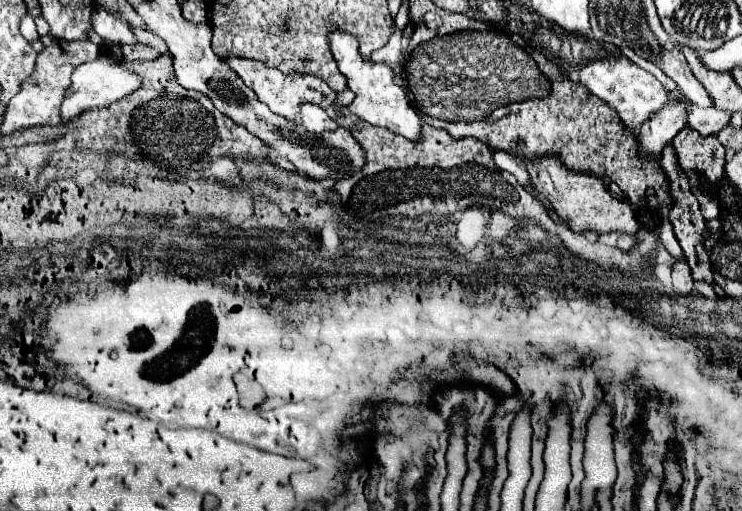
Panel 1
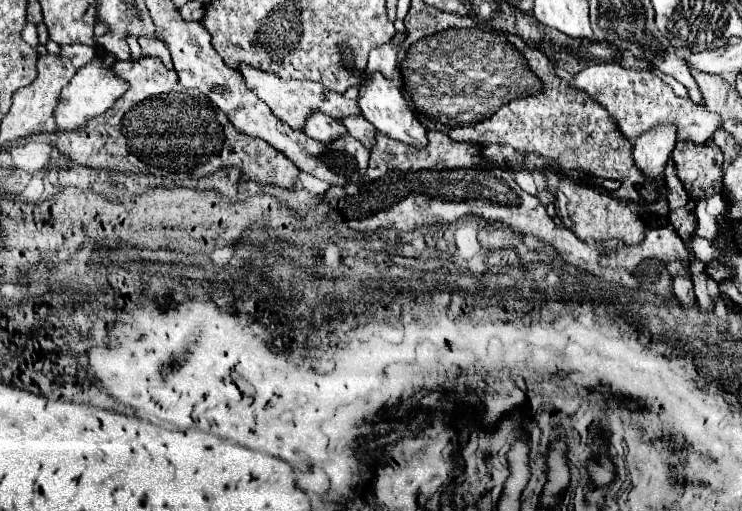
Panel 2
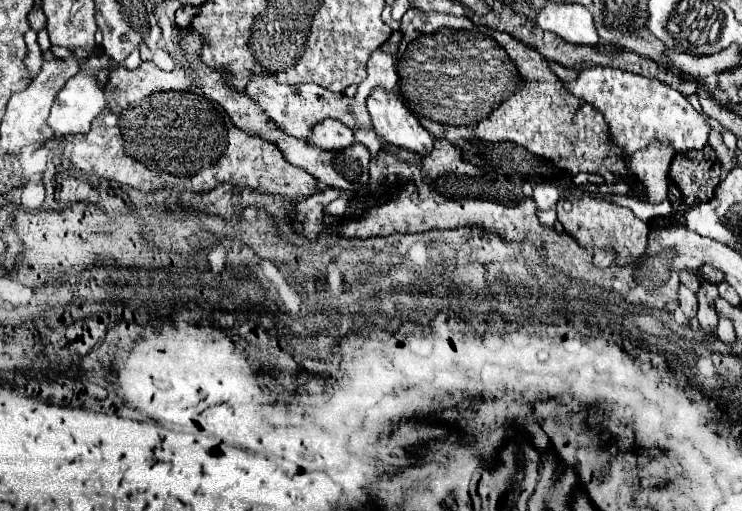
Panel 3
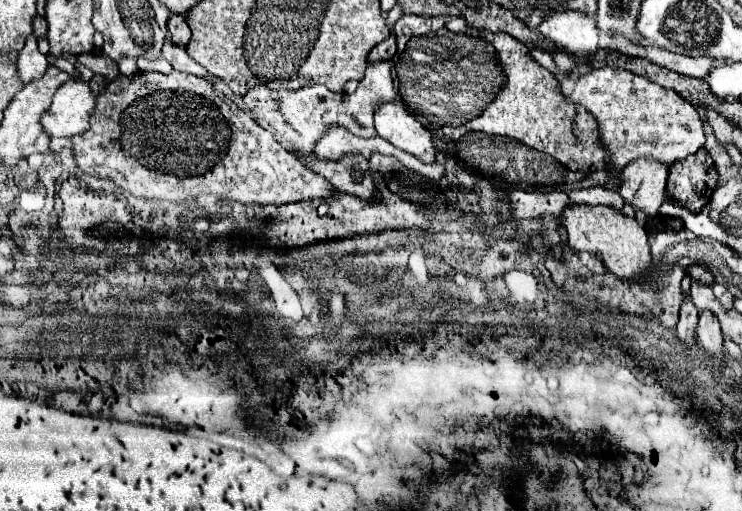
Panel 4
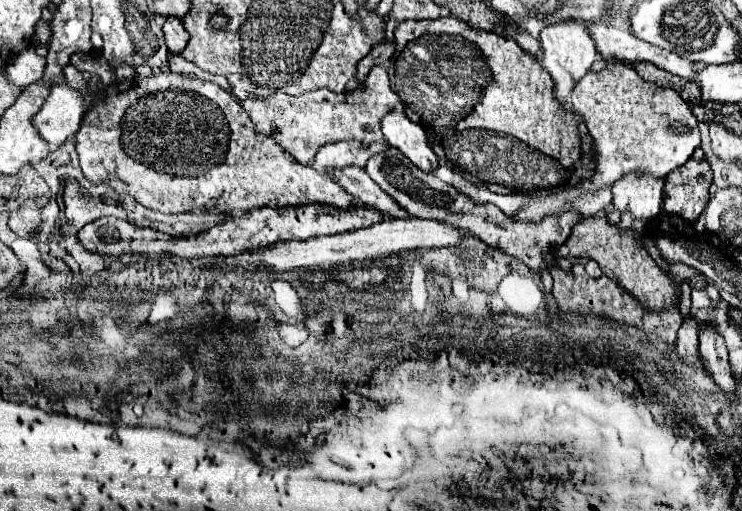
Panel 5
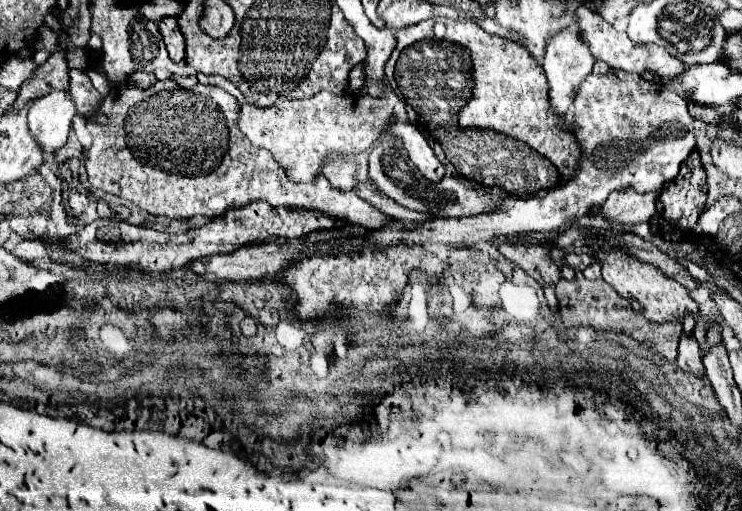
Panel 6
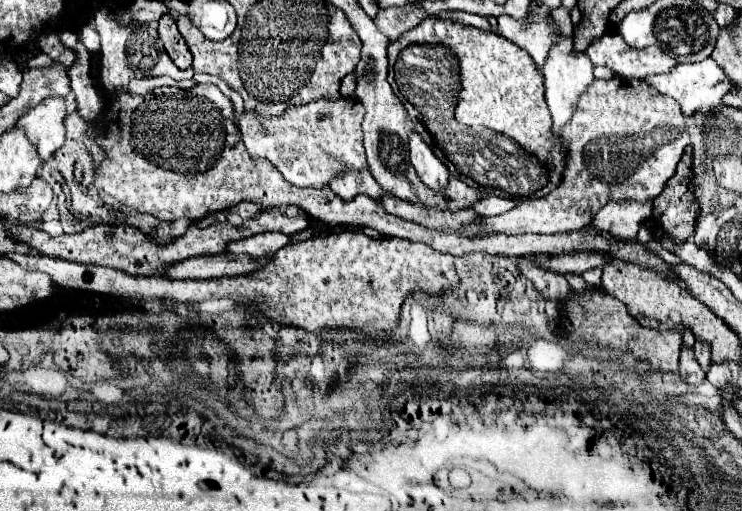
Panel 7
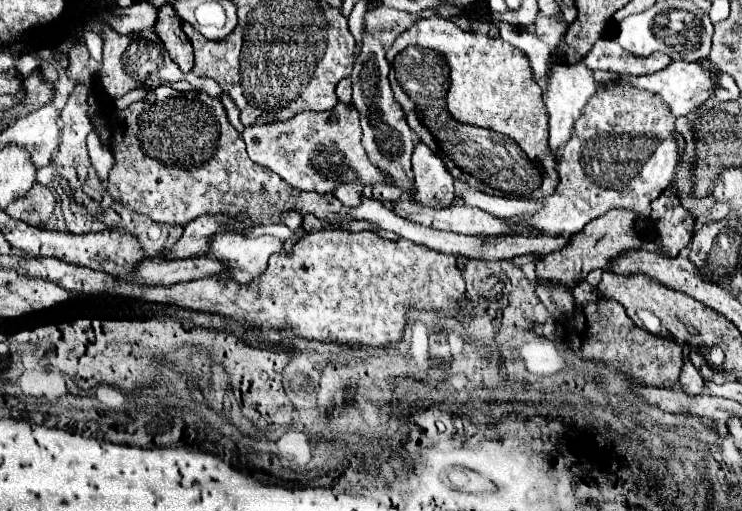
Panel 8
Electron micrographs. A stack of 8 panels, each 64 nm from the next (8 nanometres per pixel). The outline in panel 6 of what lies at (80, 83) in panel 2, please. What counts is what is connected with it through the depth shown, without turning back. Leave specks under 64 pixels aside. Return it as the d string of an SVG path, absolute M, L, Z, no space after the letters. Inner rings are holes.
M50 92L32 104L28 110L28 128L44 154L52 154L66 144L74 116L76 108L68 92Z

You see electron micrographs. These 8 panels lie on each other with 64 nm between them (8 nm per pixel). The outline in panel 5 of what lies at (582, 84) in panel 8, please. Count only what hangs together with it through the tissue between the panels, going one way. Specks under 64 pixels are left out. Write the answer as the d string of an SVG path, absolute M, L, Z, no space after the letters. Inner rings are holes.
M566 20L566 22L558 22L554 26L544 28L544 32L540 34L540 42L544 50L542 66L554 80L554 98L560 104L566 104L572 96L572 88L578 84L578 80L586 72L590 72L590 66L596 60L594 42L590 34L586 32L586 24L582 20Z

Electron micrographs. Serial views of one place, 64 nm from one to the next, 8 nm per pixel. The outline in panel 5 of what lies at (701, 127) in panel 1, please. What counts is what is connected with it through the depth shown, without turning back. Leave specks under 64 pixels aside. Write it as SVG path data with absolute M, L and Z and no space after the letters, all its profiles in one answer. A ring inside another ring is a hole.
M608 64L602 72L588 72L572 92L572 110L582 116L582 122L592 136L592 162L596 172L590 178L582 178L574 188L534 200L530 206L510 216L512 222L534 224L542 222L546 216L558 216L564 210L564 204L574 202L580 194L598 194L632 172L664 180L668 172L680 168L680 164L684 164L700 146L698 120L682 96L674 88L662 88L642 80L636 70L622 64Z

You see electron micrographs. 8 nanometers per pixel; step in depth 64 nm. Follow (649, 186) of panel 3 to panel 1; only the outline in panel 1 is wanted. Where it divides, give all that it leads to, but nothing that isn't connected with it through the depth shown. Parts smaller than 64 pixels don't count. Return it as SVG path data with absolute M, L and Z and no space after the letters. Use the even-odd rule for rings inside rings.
M668 104L650 122L640 126L636 134L640 158L658 160L660 152L674 140L686 124L686 104Z

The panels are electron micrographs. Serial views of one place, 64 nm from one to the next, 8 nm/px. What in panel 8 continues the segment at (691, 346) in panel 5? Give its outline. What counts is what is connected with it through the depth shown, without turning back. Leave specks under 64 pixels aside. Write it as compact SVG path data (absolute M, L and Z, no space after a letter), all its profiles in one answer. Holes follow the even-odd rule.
M688 358L684 360L684 366L682 366L680 388L682 388L682 392L686 392L690 396L704 394L704 378L700 376L700 372L692 366L692 362Z

